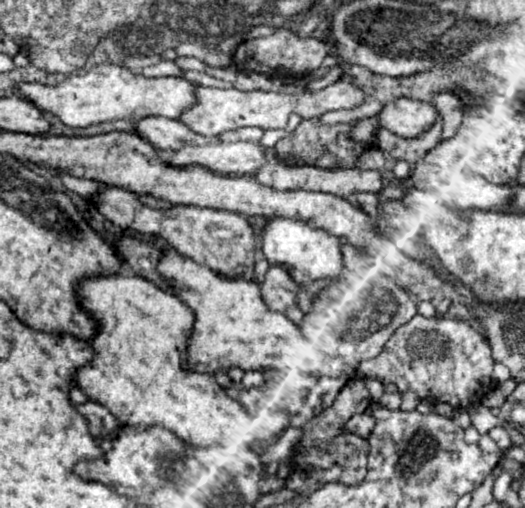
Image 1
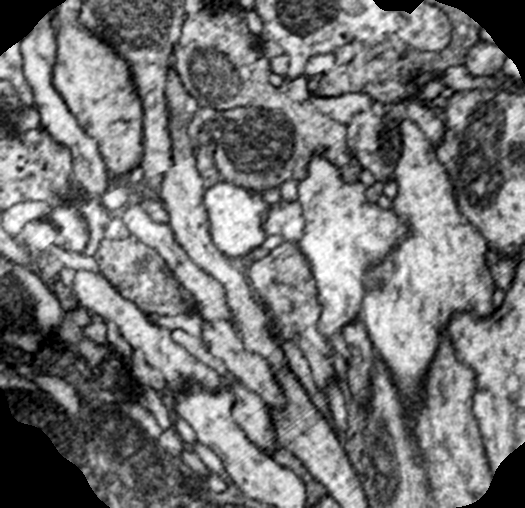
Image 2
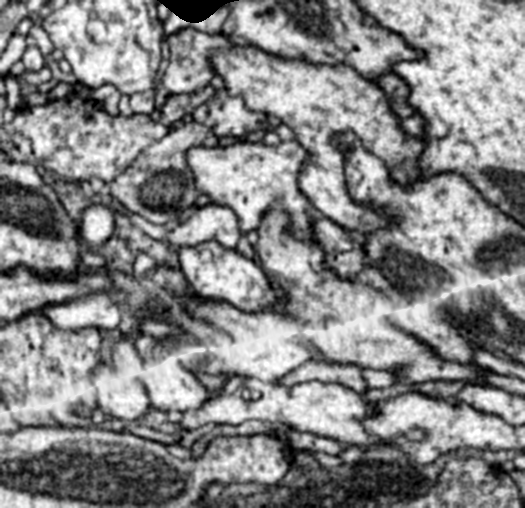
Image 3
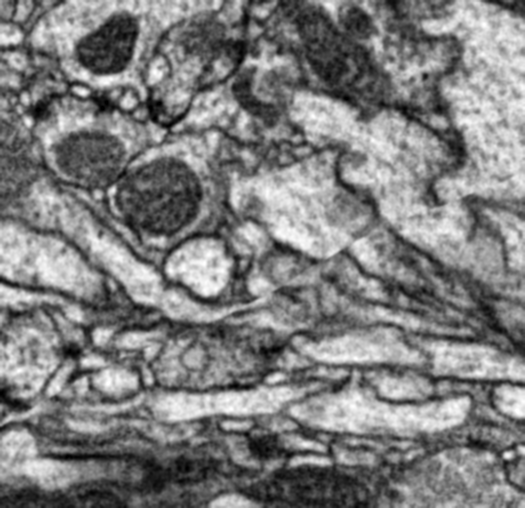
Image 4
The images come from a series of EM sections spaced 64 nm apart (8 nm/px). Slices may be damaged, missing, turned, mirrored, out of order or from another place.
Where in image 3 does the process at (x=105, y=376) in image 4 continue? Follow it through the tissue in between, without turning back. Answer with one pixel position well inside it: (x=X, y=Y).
(x=121, y=398)

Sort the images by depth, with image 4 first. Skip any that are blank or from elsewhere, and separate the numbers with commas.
4, 2, 1, 3

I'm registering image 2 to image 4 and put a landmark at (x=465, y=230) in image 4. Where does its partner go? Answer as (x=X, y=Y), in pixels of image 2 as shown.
(x=419, y=369)

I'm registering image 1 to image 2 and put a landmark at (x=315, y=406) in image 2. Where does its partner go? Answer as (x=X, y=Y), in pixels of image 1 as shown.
(x=113, y=183)

